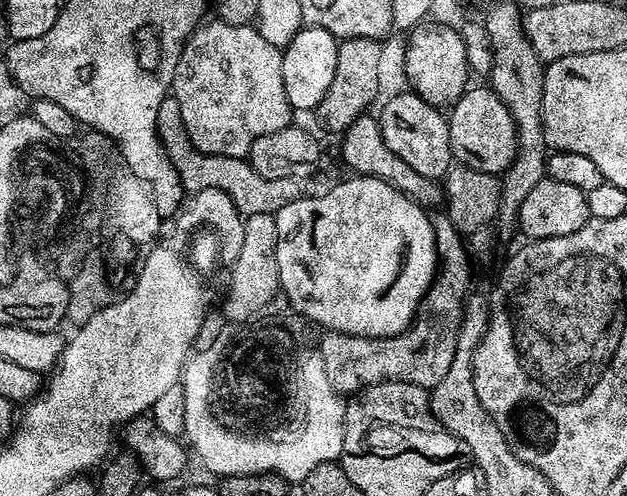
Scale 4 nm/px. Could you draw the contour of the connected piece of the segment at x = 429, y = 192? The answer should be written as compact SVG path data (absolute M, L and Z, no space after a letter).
M375 115L360 116L342 133L341 140L344 141L340 144L340 156L344 159L345 166L349 168L347 170L349 173L378 178L382 182L394 186L402 194L406 194L425 210L439 209L445 203L443 183L434 178L426 178L426 174L418 174L418 170L414 170L406 162L402 162L402 158L398 158L398 154L394 154L394 150L390 150L390 146L386 146L386 142L382 138L380 121Z

